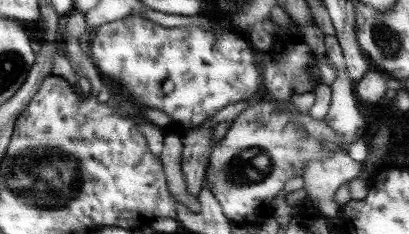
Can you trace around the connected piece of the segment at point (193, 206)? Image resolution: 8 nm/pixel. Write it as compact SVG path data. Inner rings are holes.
M166 134L163 139L163 149L160 159L163 163L167 188L177 202L188 207L191 212L199 213L201 203L198 197L193 197L187 191L183 172L181 171L183 159L183 142L179 135Z

